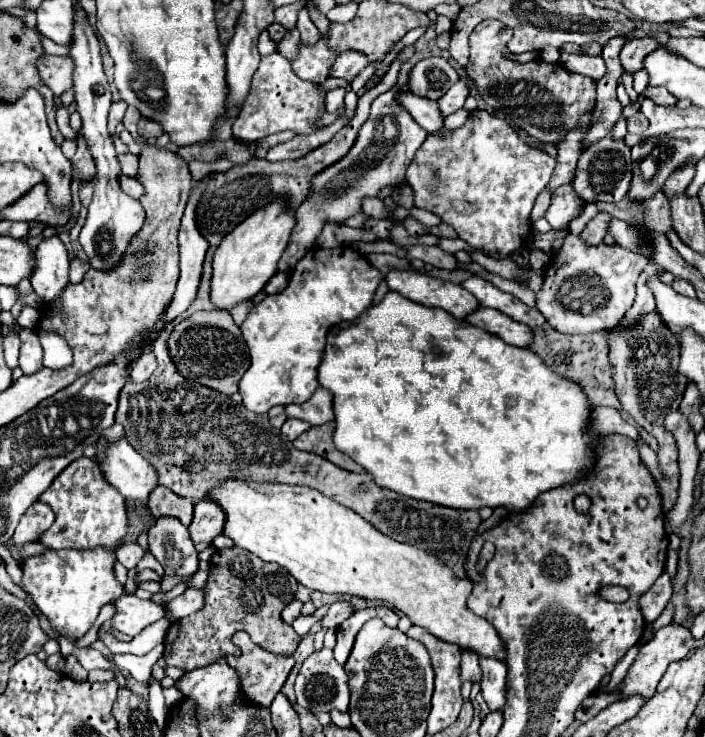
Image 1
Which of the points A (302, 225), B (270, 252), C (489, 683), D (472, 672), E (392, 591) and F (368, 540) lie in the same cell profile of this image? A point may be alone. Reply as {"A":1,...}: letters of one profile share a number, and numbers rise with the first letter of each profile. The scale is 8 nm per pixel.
{"A":1,"B":2,"C":3,"D":4,"E":5,"F":5}

